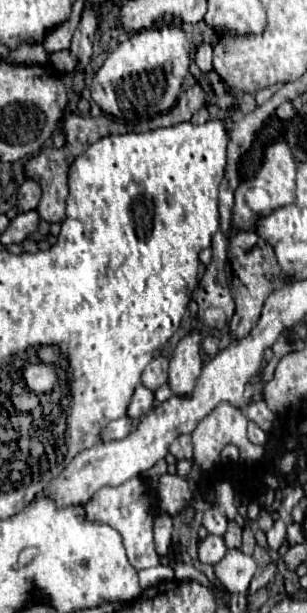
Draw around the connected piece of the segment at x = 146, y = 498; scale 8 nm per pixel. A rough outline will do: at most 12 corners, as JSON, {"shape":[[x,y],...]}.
{"shape":[[141,477],[101,487],[87,519],[123,535],[135,569],[159,565],[155,493]]}

